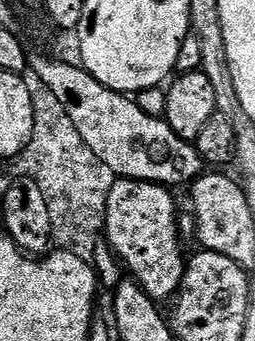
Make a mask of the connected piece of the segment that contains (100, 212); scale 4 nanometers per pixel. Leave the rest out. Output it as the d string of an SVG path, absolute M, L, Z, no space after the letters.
M29 70L22 75L22 80L32 97L34 124L32 137L20 156L21 174L36 181L40 193L44 193L48 217L52 217L53 242L61 250L80 257L80 261L93 264L98 246L104 243L108 193L112 193L116 176L98 161L88 145L84 145L84 137L80 137L76 125L72 125L68 113L64 113L64 105L60 105L52 89Z

